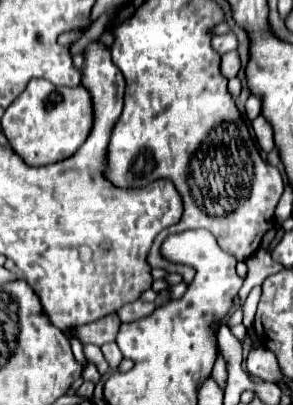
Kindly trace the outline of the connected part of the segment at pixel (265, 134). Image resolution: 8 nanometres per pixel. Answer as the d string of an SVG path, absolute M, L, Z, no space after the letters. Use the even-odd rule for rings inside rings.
M260 115L252 121L252 127L256 131L256 137L258 137L258 143L264 151L272 151L274 149L274 133L272 133L272 125Z

